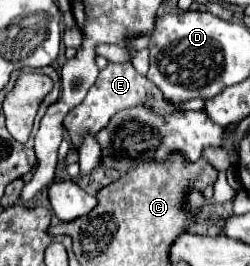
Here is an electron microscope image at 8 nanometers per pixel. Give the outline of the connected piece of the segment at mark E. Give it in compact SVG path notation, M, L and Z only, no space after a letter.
M108 63L100 71L100 75L98 75L94 87L88 91L86 99L78 107L70 109L66 119L64 119L64 125L66 125L66 129L70 133L70 139L72 139L72 145L78 147L84 133L96 135L102 127L106 127L106 123L110 121L114 111L120 111L120 109L126 109L126 107L134 107L138 103L146 103L148 107L152 107L158 113L174 111L174 107L162 97L162 93L158 93L158 89L144 75L140 75L132 67L132 63Z

